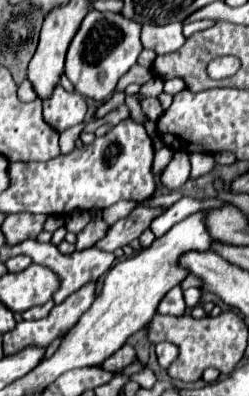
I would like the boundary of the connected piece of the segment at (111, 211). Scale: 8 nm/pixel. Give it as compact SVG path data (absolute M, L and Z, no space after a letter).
M121 200L118 203L115 203L114 205L103 210L103 219L109 226L111 226L116 223L119 219L127 217L130 212L138 206L139 202L131 201L130 209L130 205L127 204L125 200Z

